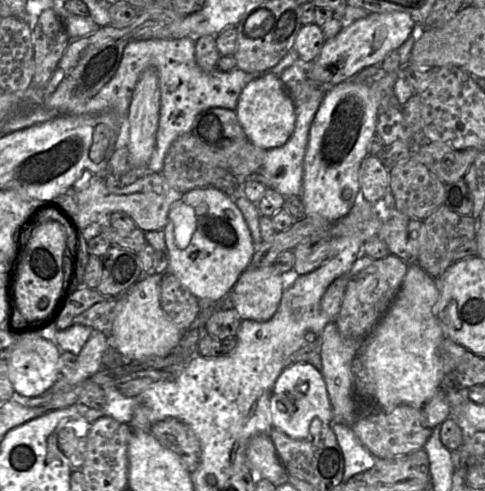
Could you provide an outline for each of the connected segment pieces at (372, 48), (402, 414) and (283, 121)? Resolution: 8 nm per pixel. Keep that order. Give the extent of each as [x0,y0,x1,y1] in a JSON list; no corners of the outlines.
[[313,12,415,89],[350,386,450,459],[235,74,296,151]]

